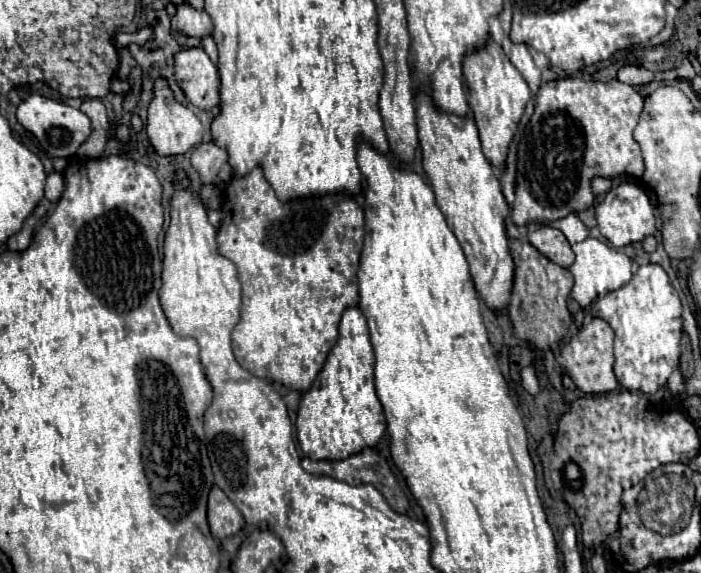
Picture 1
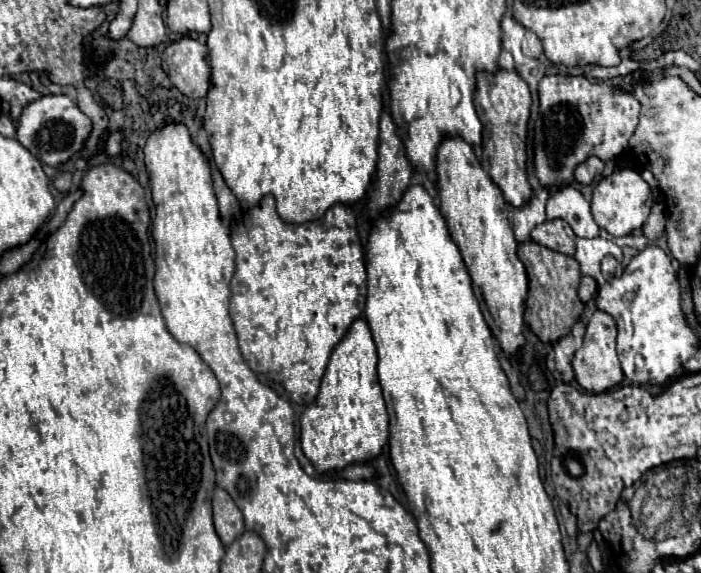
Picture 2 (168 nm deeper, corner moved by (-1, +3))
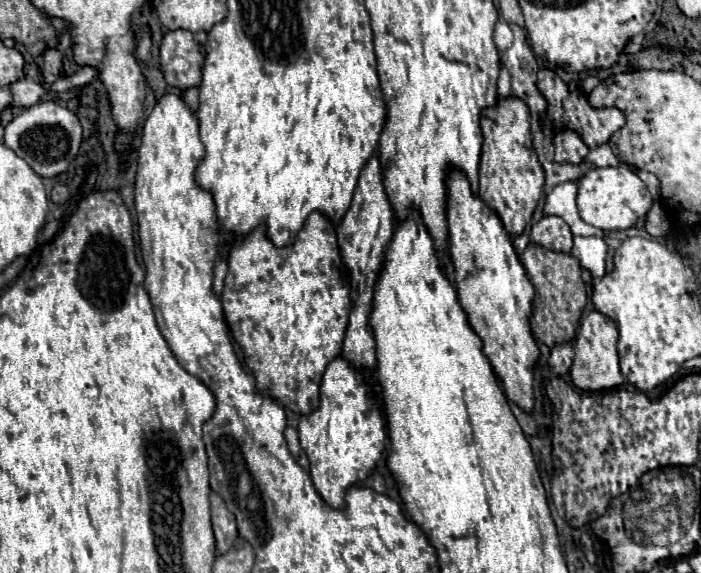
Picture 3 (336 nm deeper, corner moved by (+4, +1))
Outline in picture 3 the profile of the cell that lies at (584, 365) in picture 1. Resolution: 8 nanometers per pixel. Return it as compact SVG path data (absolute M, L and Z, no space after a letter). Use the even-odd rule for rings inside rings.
M592 311L580 325L580 331L576 335L574 341L574 363L570 369L572 375L572 383L578 389L584 391L600 391L600 389L612 389L624 383L624 377L620 373L620 363L618 363L618 351L616 351L616 343L618 343L618 329L616 323L606 317L600 311Z

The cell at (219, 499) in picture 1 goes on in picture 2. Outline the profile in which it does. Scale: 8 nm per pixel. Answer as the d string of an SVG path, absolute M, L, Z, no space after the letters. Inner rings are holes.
M217 487L213 495L213 523L225 547L229 547L229 543L245 531L241 509L233 503L229 493L221 487Z

